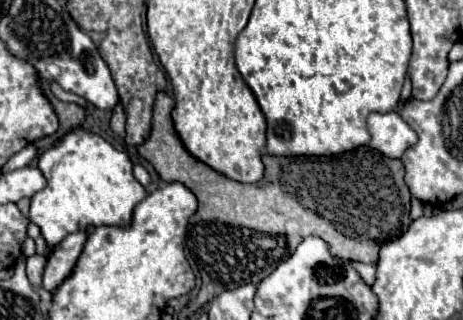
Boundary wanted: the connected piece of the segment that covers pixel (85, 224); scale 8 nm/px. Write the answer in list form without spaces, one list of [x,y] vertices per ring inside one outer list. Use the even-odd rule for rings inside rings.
[[[84,129],[66,133],[62,141],[44,151],[38,159],[38,167],[48,185],[32,197],[28,217],[40,227],[48,245],[58,245],[58,241],[74,233],[74,229],[130,225],[134,207],[146,197],[146,189],[132,175],[132,161],[128,155]]]

